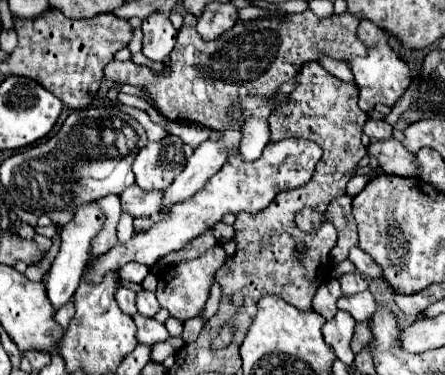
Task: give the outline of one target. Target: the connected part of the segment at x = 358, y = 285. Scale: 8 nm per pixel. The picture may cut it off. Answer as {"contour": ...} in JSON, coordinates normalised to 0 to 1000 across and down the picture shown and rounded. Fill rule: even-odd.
{"contour":[[[787,728],[787,733],[769,733],[764,744],[764,760],[769,760],[769,781],[782,792],[782,787],[800,787],[800,781],[813,781],[827,771],[827,749],[809,733],[809,728]]]}

